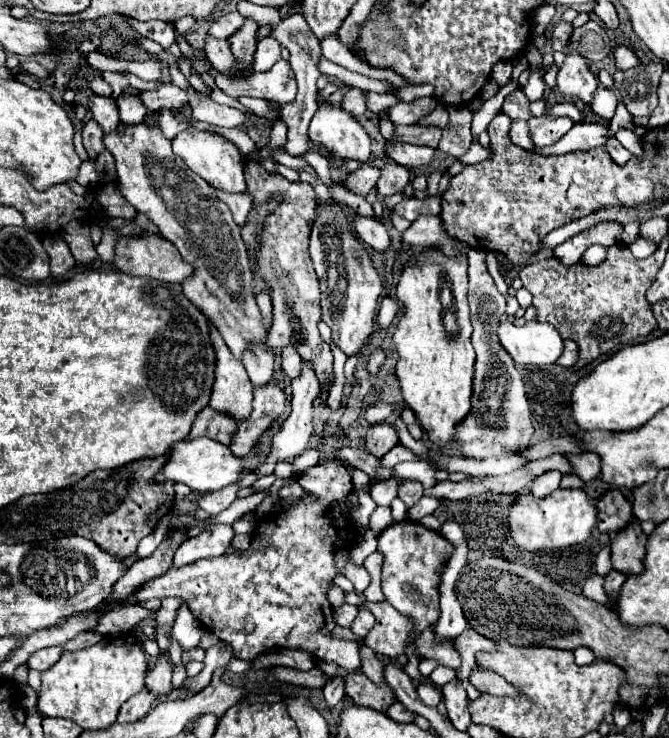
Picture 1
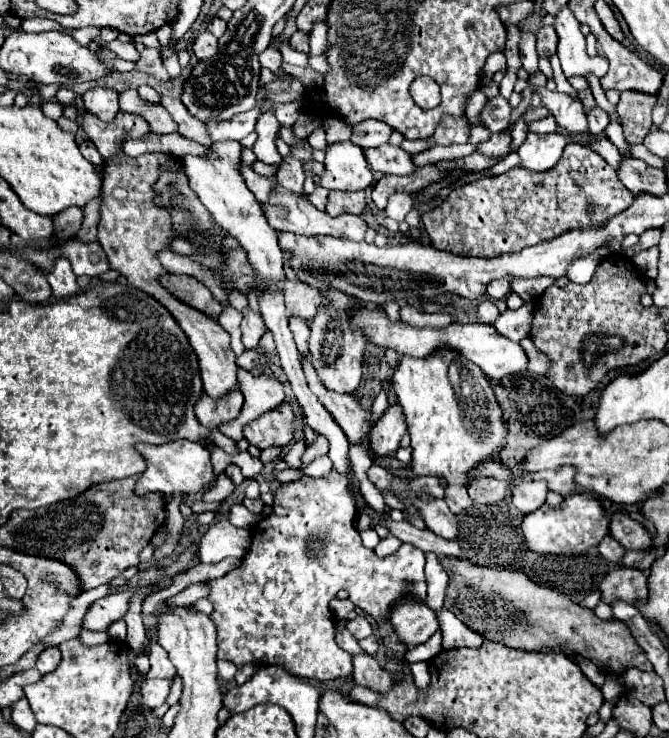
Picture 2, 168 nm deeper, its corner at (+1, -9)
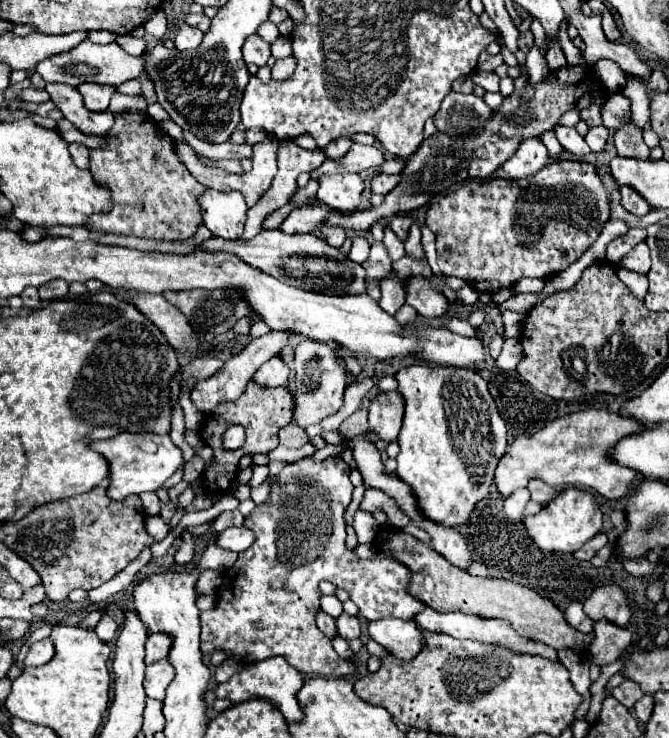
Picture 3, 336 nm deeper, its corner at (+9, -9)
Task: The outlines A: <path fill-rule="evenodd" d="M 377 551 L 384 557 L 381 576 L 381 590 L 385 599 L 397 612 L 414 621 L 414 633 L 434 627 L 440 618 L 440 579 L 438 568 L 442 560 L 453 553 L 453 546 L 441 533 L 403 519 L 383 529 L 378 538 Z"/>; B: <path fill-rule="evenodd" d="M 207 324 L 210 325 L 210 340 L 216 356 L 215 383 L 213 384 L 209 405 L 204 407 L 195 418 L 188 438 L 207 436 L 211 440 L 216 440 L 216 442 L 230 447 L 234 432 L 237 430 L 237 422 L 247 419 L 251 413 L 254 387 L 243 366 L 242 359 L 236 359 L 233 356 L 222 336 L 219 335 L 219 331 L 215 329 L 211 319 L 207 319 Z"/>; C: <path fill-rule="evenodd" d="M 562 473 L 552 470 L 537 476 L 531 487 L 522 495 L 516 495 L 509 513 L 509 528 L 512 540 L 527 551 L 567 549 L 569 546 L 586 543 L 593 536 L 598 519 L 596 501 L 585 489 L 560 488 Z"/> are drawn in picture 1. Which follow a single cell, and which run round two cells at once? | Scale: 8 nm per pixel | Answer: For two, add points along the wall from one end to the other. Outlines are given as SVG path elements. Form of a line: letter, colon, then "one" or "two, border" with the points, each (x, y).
A: one
B: two, border (208, 406), (228, 414), (236, 422)
C: two, border (559, 487), (540, 498), (527, 492)

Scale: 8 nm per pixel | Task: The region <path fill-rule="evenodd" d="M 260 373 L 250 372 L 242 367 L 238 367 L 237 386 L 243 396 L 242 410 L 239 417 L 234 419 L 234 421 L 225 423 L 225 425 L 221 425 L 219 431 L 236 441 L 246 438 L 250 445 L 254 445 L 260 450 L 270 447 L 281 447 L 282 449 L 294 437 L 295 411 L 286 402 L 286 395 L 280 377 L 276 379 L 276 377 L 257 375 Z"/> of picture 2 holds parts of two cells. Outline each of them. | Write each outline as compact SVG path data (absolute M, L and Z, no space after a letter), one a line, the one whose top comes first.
M238 367L237 386L243 396L242 410L234 421L229 421L219 428L219 431L230 439L236 441L245 439L243 431L246 425L286 402L280 377L276 379L276 377L257 375L260 373Z
M288 402L282 403L277 409L263 413L258 419L251 421L243 431L250 445L260 450L270 447L287 446L294 437L295 411Z

